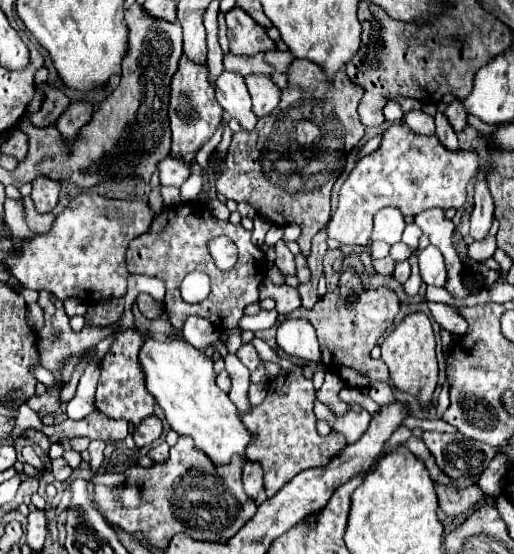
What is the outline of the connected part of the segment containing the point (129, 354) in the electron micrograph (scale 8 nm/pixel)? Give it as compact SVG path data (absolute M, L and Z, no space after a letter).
M137 329L121 331L113 343L113 347L107 351L103 363L101 363L101 377L97 385L97 397L95 405L97 409L111 417L111 419L127 419L133 425L139 425L141 419L153 413L155 399L153 395L145 389L145 377L141 371L141 365L137 361L139 349L143 343L143 335Z

